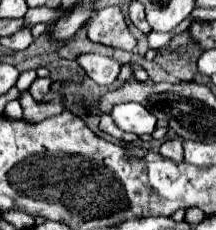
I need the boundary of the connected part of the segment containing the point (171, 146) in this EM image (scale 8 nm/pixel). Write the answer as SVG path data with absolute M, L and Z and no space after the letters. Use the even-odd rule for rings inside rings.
M169 140L161 146L161 156L175 160L175 162L183 162L183 144L179 140Z

